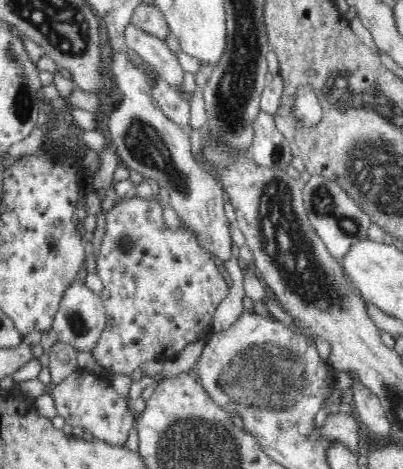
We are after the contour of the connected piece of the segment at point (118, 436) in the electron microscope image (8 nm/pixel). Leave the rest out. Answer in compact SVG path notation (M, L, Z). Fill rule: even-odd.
M79 366L78 369L79 371L68 375L52 389L56 412L64 418L66 424L80 426L80 433L90 432L94 438L111 445L126 444L136 414L127 408L128 402L112 387L114 373L102 367L98 376L92 376Z

